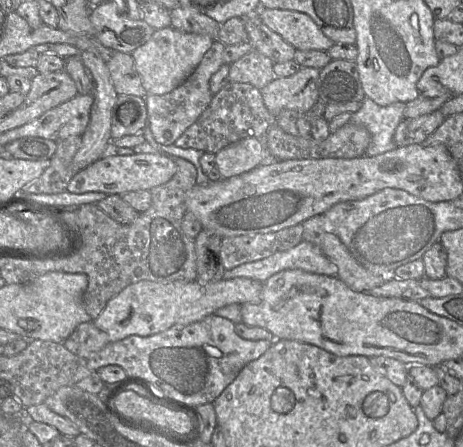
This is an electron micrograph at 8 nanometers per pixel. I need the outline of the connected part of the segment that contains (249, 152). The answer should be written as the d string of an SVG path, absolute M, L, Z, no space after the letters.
M249 137L215 153L215 166L222 179L250 171L263 163L262 141Z

